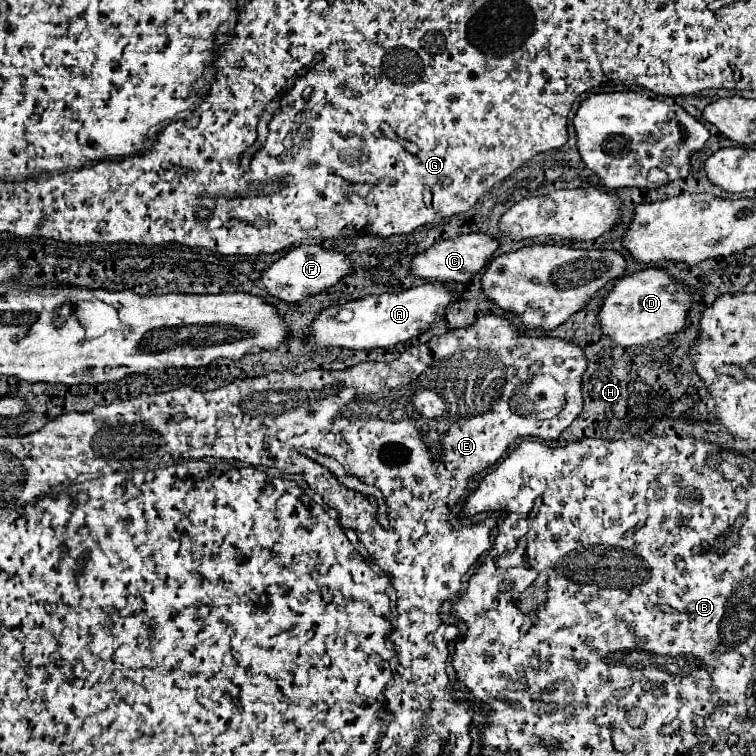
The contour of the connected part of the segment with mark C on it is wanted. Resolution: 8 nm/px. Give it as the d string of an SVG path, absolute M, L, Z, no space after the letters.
M485 234L457 236L453 240L437 242L431 248L427 248L425 252L413 256L409 270L413 276L425 278L429 282L467 282L467 280L471 280L471 276L475 272L479 272L485 266L487 258L495 252L497 246L499 246L499 242L493 240L491 236L485 236Z

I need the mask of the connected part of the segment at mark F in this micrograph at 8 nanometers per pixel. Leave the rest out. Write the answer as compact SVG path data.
M303 244L303 246L289 250L285 256L281 256L269 268L265 268L261 272L259 280L271 296L285 300L285 302L299 302L299 300L305 300L311 294L319 294L325 288L337 284L349 272L351 272L351 262L347 260L347 256L343 252L323 250L319 246Z

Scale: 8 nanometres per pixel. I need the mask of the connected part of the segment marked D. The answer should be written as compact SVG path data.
M647 268L633 272L625 278L619 278L607 298L603 300L597 322L603 336L611 338L615 344L621 346L637 346L637 344L649 344L665 334L673 334L683 330L687 310L691 308L693 296L689 288L677 284L673 278L669 278L659 268Z

